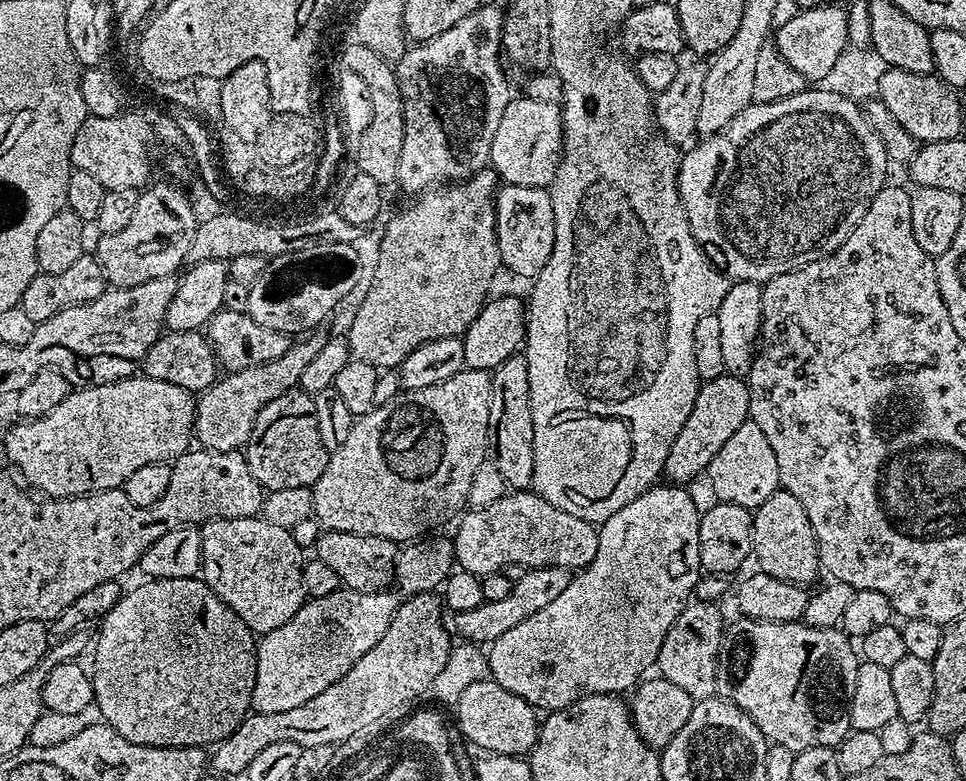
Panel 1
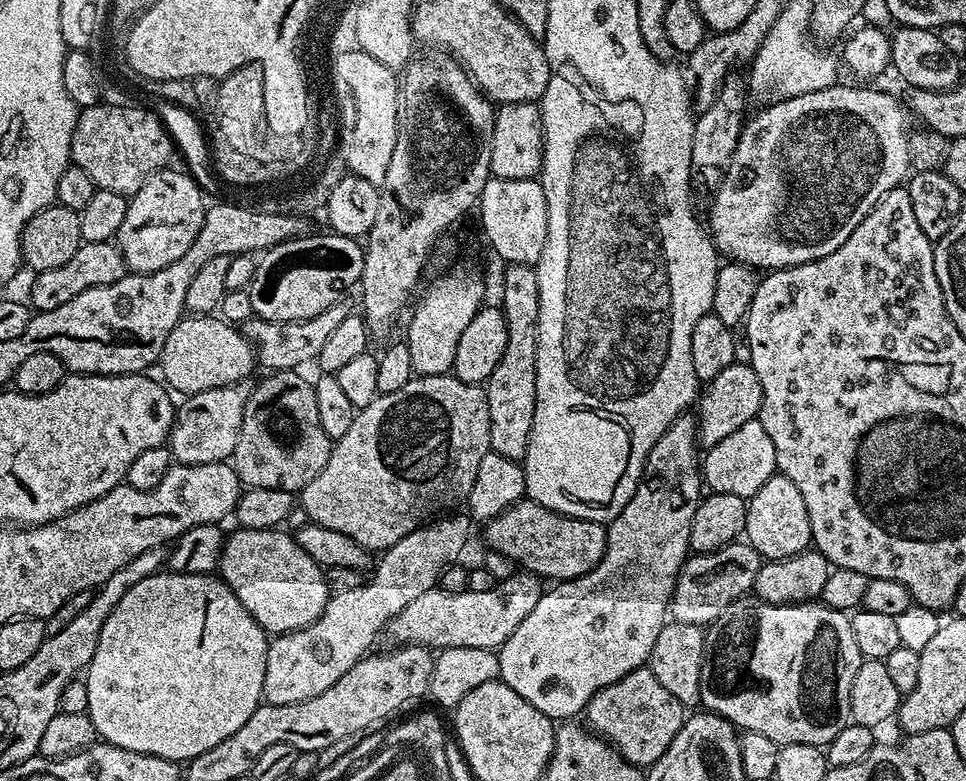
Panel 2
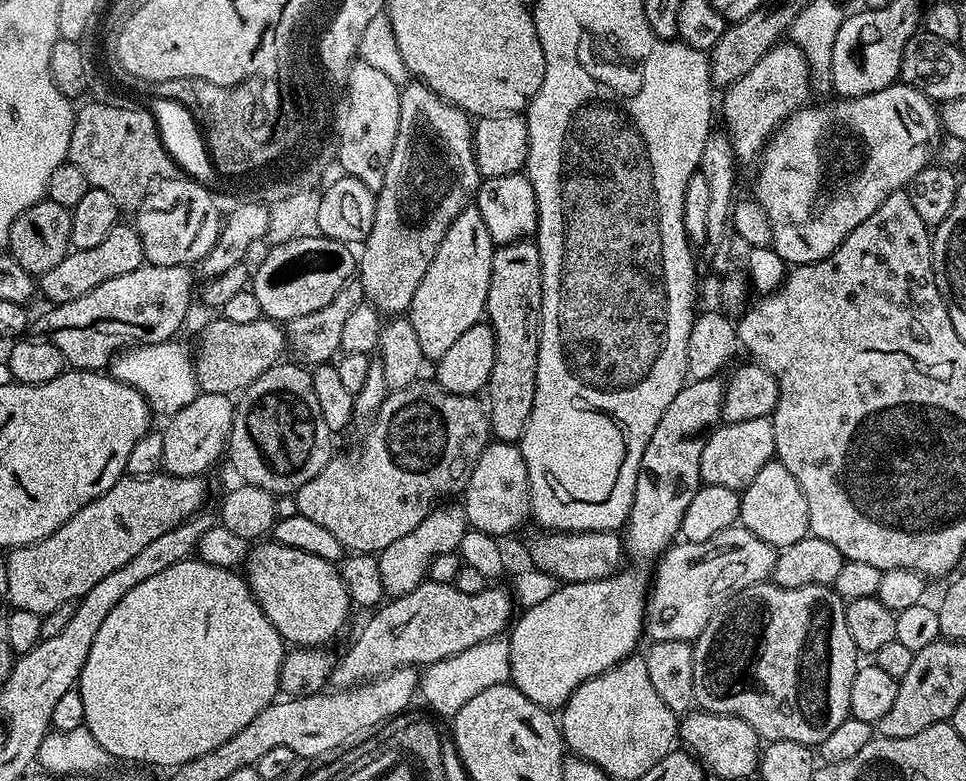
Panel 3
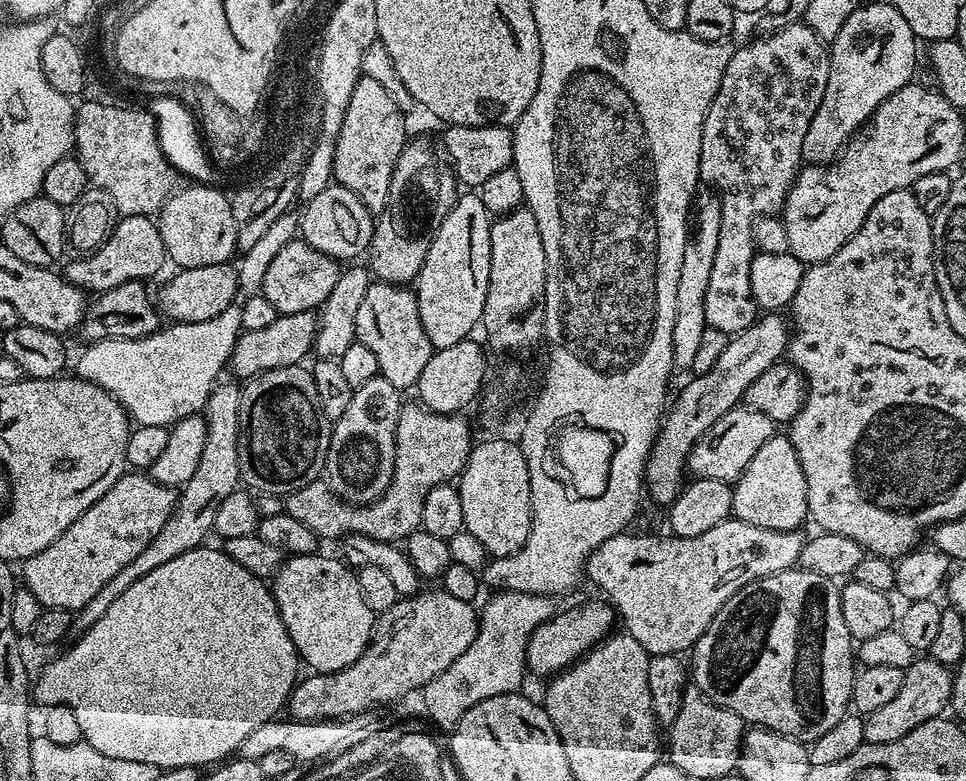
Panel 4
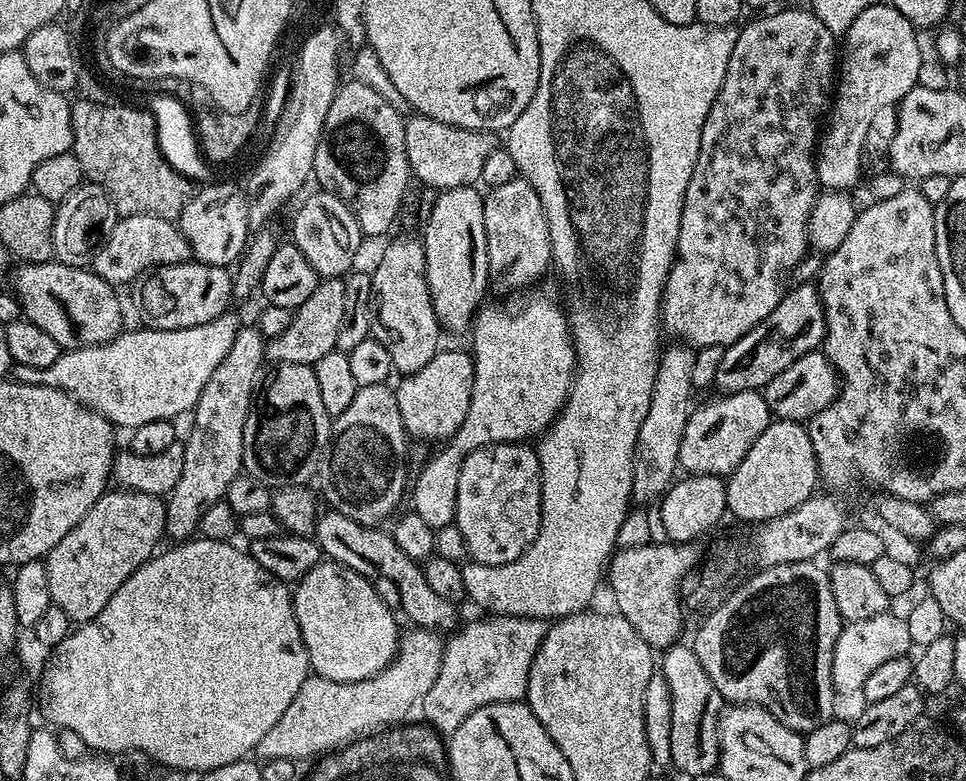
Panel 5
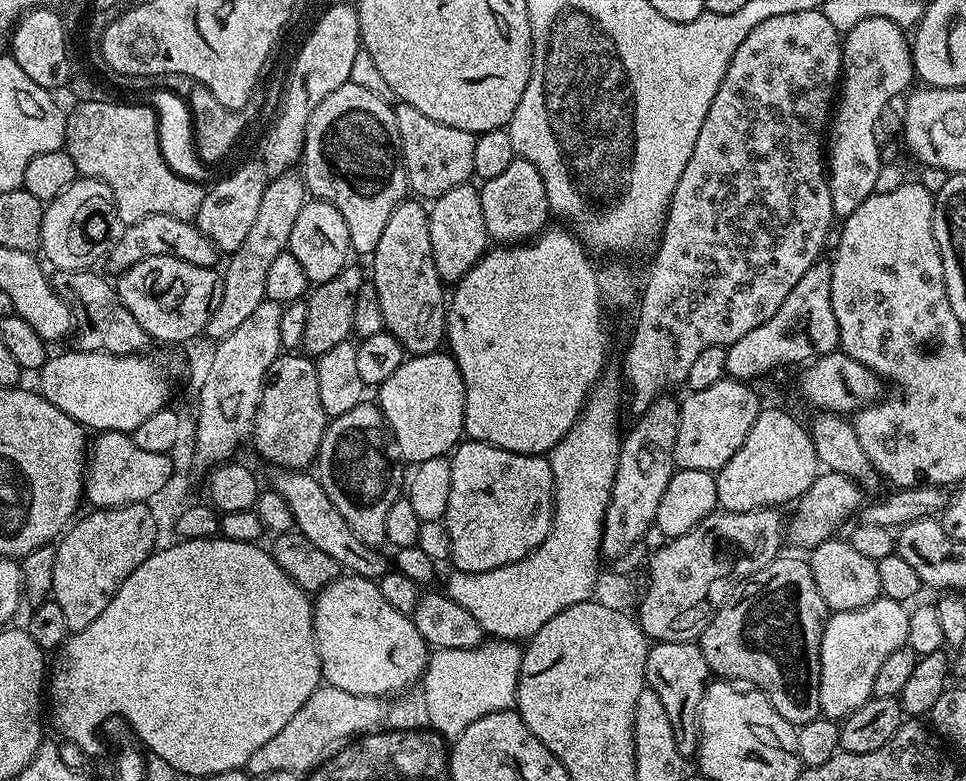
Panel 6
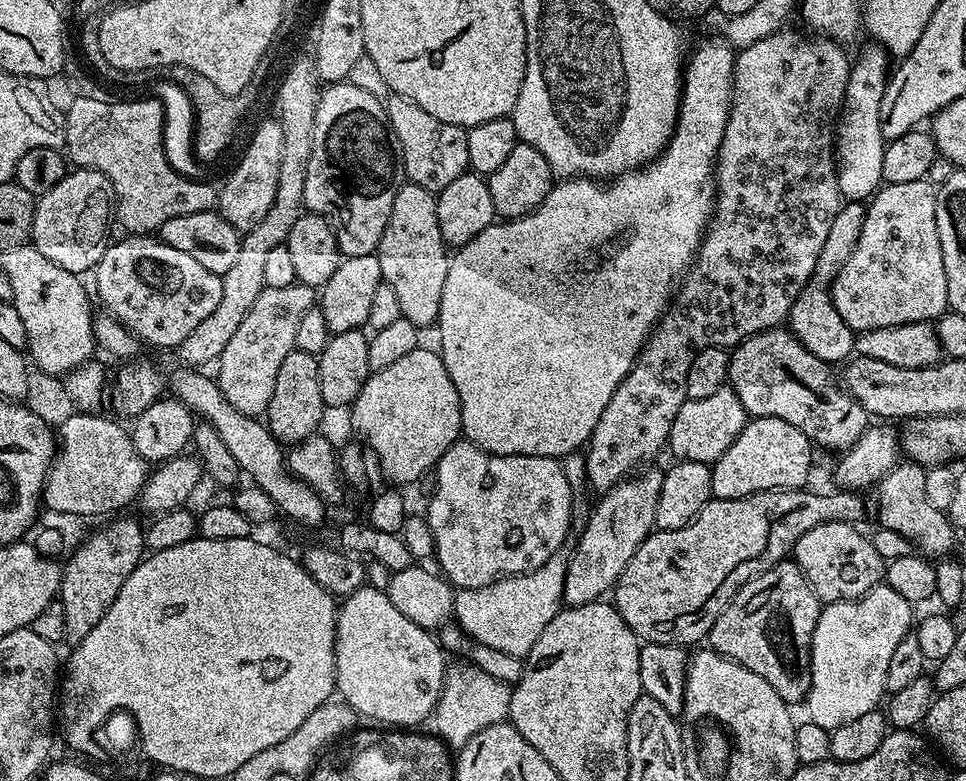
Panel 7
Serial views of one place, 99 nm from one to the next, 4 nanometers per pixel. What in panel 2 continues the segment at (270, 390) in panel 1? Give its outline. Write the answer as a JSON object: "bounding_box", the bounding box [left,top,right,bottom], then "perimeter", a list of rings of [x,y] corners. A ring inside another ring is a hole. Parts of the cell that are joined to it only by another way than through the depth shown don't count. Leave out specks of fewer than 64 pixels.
{"bounding_box":[170,382,249,464],"perimeter":[[[241,382],[214,390],[202,390],[187,397],[183,401],[185,404],[177,407],[176,420],[172,424],[170,447],[173,461],[178,464],[227,461],[234,446],[238,446],[238,434],[242,434],[242,418],[249,391],[249,385]]]}

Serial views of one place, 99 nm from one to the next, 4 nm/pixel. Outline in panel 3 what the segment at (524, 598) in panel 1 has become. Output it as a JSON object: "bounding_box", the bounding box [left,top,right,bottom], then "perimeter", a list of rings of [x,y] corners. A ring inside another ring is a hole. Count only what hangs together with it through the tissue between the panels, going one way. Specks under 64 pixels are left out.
{"bounding_box":[330,580,514,689],"perimeter":[[[433,580],[419,584],[410,594],[397,596],[381,603],[371,613],[372,616],[364,624],[364,629],[356,636],[356,641],[344,652],[344,657],[339,657],[338,663],[332,669],[330,681],[333,689],[351,688],[358,684],[366,684],[369,680],[376,680],[388,672],[399,668],[413,666],[427,666],[450,658],[454,654],[462,654],[462,650],[470,650],[470,646],[478,646],[478,642],[497,639],[500,632],[509,627],[514,620],[514,596],[507,587],[489,586],[483,588],[478,594],[462,594],[455,583],[439,584]]]}

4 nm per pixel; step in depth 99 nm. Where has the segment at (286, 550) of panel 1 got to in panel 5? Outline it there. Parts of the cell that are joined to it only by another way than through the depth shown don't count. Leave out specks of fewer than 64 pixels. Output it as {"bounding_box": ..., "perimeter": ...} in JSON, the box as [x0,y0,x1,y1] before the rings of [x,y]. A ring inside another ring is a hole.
{"bounding_box":[292,558,402,682],"perimeter":[[[324,558],[320,563],[306,573],[303,578],[295,581],[294,591],[292,592],[292,605],[294,606],[294,618],[298,618],[298,630],[302,630],[302,642],[306,646],[306,654],[308,655],[308,663],[311,671],[315,675],[322,678],[330,678],[334,682],[362,682],[366,678],[376,676],[378,673],[396,657],[396,650],[400,646],[400,637],[402,635],[401,629],[396,629],[396,620],[393,609],[388,608],[382,602],[382,598],[378,598],[376,593],[376,585],[371,579],[362,574],[358,574],[354,570],[350,570],[346,566],[342,566],[338,562]]]}

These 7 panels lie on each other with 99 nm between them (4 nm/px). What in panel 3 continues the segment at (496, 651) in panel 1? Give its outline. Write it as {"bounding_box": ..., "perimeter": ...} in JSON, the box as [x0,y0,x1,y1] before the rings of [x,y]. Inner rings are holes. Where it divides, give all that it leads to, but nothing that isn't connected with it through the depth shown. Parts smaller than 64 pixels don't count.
{"bounding_box":[507,375,725,710],"perimeter":[[[719,375],[685,383],[684,388],[678,390],[678,394],[674,394],[674,402],[666,406],[666,414],[662,414],[658,426],[654,426],[654,434],[650,434],[650,442],[646,442],[646,450],[642,454],[642,462],[634,486],[634,502],[629,507],[626,531],[622,536],[622,543],[629,557],[633,556],[636,560],[655,561],[670,547],[674,537],[679,533],[682,514],[686,514],[686,506],[690,506],[694,494],[702,486],[700,463],[704,449],[704,435],[713,426],[721,423],[720,411],[724,385],[725,381]],[[626,568],[601,580],[577,584],[561,583],[556,592],[550,594],[550,598],[519,613],[518,619],[510,628],[512,636],[507,637],[510,646],[511,683],[522,690],[522,694],[526,694],[530,702],[549,710],[559,710],[571,698],[574,690],[582,686],[582,682],[602,674],[637,651],[636,643],[640,636],[642,640],[645,635],[644,614],[650,591],[650,576],[640,568]]]}

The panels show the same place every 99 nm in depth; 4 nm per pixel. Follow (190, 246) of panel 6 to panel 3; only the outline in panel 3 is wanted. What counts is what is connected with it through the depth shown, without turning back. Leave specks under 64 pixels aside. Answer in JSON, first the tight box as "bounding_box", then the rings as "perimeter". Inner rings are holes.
{"bounding_box":[38,222,145,306],"perimeter":[[[117,222],[114,230],[106,234],[106,242],[98,242],[98,246],[90,246],[90,250],[69,250],[66,258],[58,262],[46,274],[38,277],[39,295],[44,295],[49,305],[55,306],[74,302],[74,298],[82,298],[82,294],[90,294],[94,286],[102,286],[102,282],[110,282],[110,278],[118,278],[118,274],[130,274],[130,270],[138,270],[145,263],[144,251],[140,235],[131,223]]]}

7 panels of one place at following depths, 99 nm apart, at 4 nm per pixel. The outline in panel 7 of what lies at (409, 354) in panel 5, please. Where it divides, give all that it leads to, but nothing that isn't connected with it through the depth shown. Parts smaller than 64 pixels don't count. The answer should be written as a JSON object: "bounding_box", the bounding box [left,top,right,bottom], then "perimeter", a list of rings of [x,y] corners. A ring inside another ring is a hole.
{"bounding_box":[374,183,450,330],"perimeter":[[[401,183],[398,194],[394,194],[394,206],[390,206],[386,230],[374,254],[378,258],[378,266],[382,266],[383,283],[394,286],[394,295],[398,297],[401,317],[421,330],[427,329],[427,324],[435,325],[440,318],[442,286],[446,282],[450,252],[442,238],[442,230],[438,230],[438,210],[433,192],[417,184]]]}

